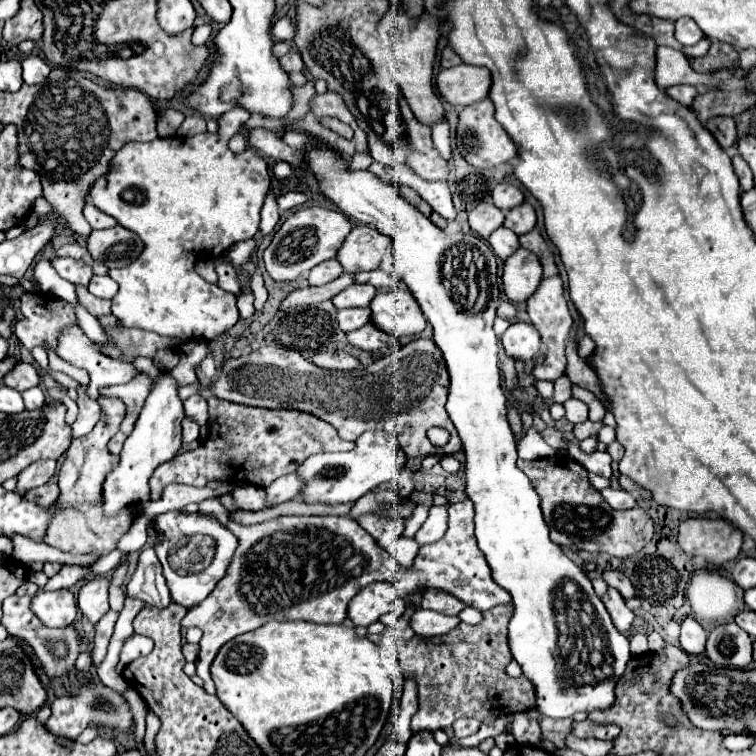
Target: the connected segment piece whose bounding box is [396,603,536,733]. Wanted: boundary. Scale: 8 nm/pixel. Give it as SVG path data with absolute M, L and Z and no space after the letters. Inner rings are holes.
M510 603L510 605L500 605L500 607L494 607L490 609L490 611L484 611L482 613L482 621L478 623L478 625L466 625L466 623L461 622L458 627L454 627L450 633L446 633L442 636L436 637L420 637L420 635L416 635L416 637L412 637L410 641L404 641L404 639L396 639L396 653L398 653L398 661L400 661L400 669L402 669L402 675L404 675L404 679L410 679L410 681L414 681L416 685L418 685L418 701L420 701L420 707L418 707L418 711L416 711L416 715L412 717L412 733L420 733L422 729L430 729L430 731L436 731L436 729L444 729L444 727L450 727L452 723L454 723L454 719L460 719L460 717L474 717L474 719L478 719L478 721L484 721L486 719L486 711L488 713L492 713L492 715L504 715L506 711L510 711L510 709L506 709L506 707L518 707L520 711L526 711L526 709L532 709L534 705L536 705L536 689L534 689L534 685L526 679L526 677L518 677L518 679L512 679L512 677L508 677L506 675L506 665L510 663L510 659L512 659L512 655L510 655L510 649L508 649L508 621L510 621L510 617L512 617L512 611L514 611L514 605Z

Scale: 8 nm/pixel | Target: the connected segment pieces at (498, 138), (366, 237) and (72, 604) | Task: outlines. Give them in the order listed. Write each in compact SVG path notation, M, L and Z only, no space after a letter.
M482 99L460 111L460 123L456 129L456 147L460 155L474 167L496 167L518 155L518 145L496 121L494 105L490 99Z
M360 225L350 231L342 247L338 249L338 261L344 271L372 271L380 265L386 249L390 245L390 237L378 233L374 227Z
M68 589L60 591L38 591L30 609L46 627L66 627L76 619L76 597Z

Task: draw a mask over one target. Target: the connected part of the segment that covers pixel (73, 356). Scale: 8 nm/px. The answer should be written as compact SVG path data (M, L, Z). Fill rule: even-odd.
M68 327L60 335L56 353L66 362L76 367L80 366L90 373L90 385L86 391L90 399L98 399L101 387L108 386L109 383L128 383L138 373L134 365L102 355L80 327Z

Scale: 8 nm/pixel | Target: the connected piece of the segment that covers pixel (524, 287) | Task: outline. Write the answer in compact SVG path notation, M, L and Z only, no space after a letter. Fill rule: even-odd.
M518 249L512 253L504 263L504 293L510 301L526 301L536 289L542 279L542 265L534 253L528 249Z

